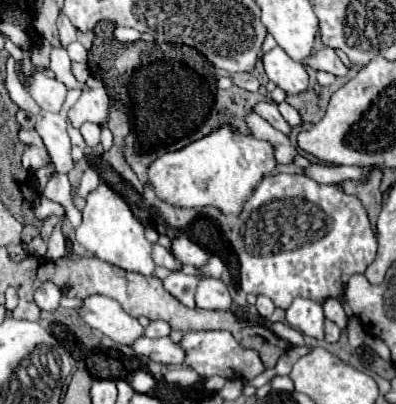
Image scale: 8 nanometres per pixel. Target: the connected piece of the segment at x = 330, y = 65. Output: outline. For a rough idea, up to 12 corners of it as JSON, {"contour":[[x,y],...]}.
{"contour":[[331,48],[311,52],[303,64],[333,76],[347,76],[347,68]]}

